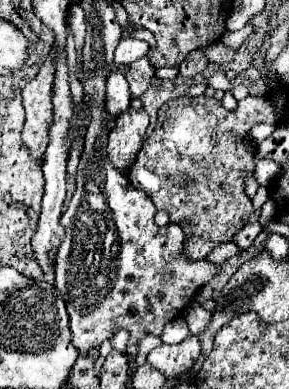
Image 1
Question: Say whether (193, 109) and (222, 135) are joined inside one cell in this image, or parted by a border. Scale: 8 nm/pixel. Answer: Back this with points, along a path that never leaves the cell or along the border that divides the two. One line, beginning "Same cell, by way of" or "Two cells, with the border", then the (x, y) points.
Same cell, by way of (204, 124)

